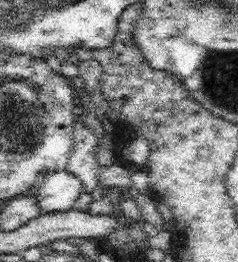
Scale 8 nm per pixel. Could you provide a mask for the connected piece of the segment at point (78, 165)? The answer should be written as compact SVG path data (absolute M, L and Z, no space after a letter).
M73 123L74 150L71 151L66 170L81 179L83 193L91 194L97 187L97 175L101 169L97 163L97 137L81 123Z

